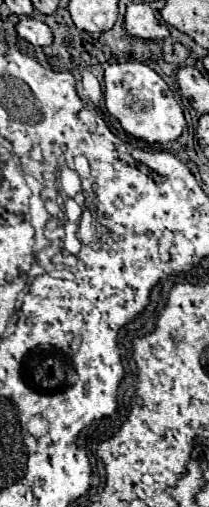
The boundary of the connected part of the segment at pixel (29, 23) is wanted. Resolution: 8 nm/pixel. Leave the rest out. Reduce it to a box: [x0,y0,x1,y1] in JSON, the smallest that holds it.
[17,17,53,47]

